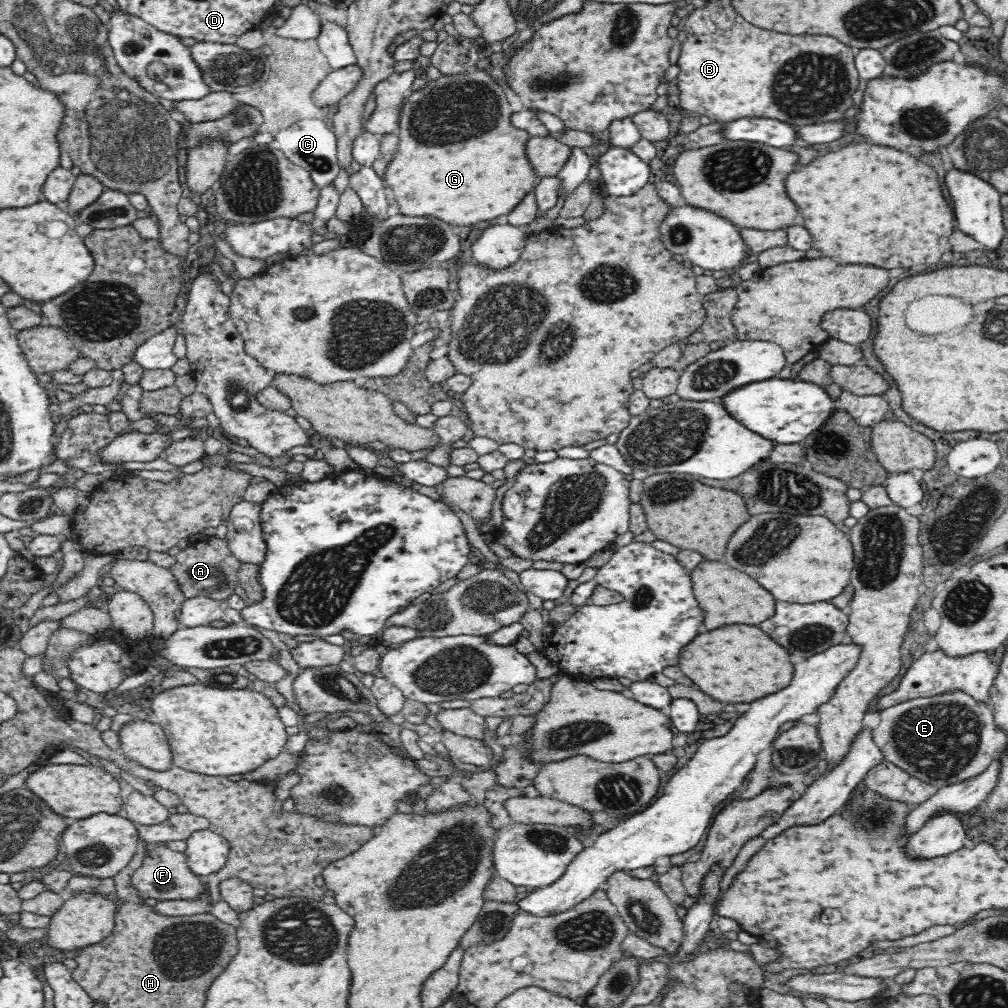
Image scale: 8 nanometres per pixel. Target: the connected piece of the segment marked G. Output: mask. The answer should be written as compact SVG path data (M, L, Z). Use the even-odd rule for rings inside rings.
M479 67L477 70L469 70L463 75L442 75L438 80L425 79L425 85L420 90L414 90L404 100L399 113L398 152L396 152L394 160L391 160L387 168L381 173L384 186L390 188L394 194L394 202L398 206L399 213L409 217L432 216L432 218L438 218L438 220L444 220L444 222L456 224L456 226L473 226L479 222L486 222L486 220L504 216L504 214L509 215L516 205L520 205L521 201L535 190L539 182L539 177L534 173L534 169L532 169L532 165L530 165L530 161L526 157L526 142L528 142L530 136L526 131L516 128L510 123L511 114L512 108L510 108L504 90L500 85L496 84L490 73L486 72L483 67ZM440 130L448 138L450 144L440 144Z

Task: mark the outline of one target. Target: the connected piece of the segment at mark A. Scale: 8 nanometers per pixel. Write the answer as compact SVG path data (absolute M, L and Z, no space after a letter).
M216 536L202 537L184 549L173 550L172 554L175 562L166 569L175 576L178 588L182 591L185 599L210 596L226 600L230 595L234 595L235 588L239 585L238 571L242 562L228 549L226 540Z

